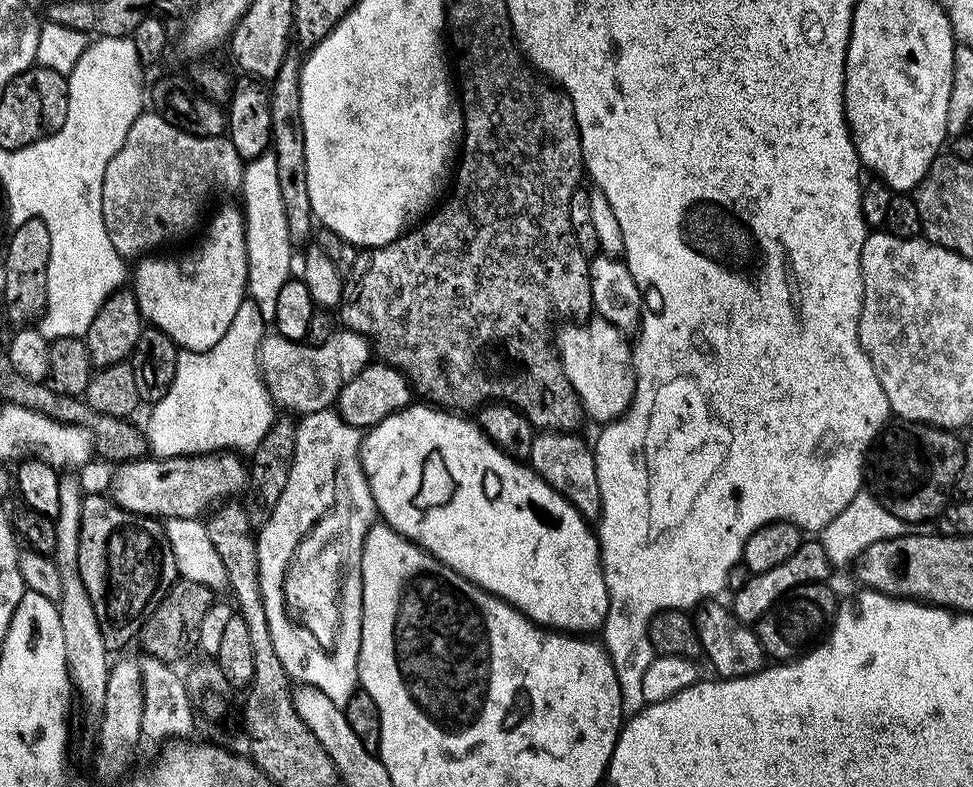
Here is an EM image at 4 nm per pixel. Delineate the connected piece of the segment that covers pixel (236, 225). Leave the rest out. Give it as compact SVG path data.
M239 207L236 208L220 208L212 216L212 221L208 224L208 233L204 236L204 241L201 242L200 248L196 248L193 252L188 252L185 256L160 256L164 254L152 254L147 258L141 259L139 263L135 265L136 273L131 273L130 276L130 288L131 291L136 294L136 302L140 307L140 315L151 327L162 330L176 343L177 349L188 349L192 352L202 352L210 350L212 346L220 338L222 334L226 332L230 327L230 322L234 319L234 314L238 311L238 306L242 305L242 302L246 298L248 291L247 280L247 250L246 250L246 238L244 237L244 214Z

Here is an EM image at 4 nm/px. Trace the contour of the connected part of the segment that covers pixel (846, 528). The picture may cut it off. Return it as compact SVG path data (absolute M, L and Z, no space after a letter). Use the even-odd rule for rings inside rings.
M861 490L853 493L852 500L841 514L831 517L827 526L821 531L820 543L827 555L829 563L839 567L853 563L861 553L874 542L889 540L892 537L909 536L910 534L937 533L937 525L933 521L923 520L920 523L908 523L898 518L887 505L884 505L871 491Z

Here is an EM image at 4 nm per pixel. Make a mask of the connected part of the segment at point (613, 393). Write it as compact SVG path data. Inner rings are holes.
M599 318L568 322L561 328L564 329L558 339L560 365L580 399L583 415L597 420L600 426L617 420L630 406L636 393L636 372L632 369L629 337L610 322Z

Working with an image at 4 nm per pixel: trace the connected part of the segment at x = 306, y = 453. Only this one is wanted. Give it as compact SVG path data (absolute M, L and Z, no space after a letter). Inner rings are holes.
M334 410L315 411L314 414L301 417L296 424L295 448L290 461L292 468L286 478L286 490L280 492L278 502L267 513L263 521L265 524L261 528L259 525L256 546L262 602L266 606L266 622L270 622L270 638L274 638L278 662L282 662L286 674L297 685L308 684L317 688L326 694L326 698L330 698L330 702L341 706L357 692L360 683L358 654L362 642L362 578L348 580L338 650L334 656L328 656L318 646L310 646L306 634L290 630L290 624L284 616L280 574L290 548L294 548L308 524L330 504L336 506L336 502L346 502L348 508L356 512L356 520L374 522L377 519L376 503L360 460L362 440L361 431L342 422Z

